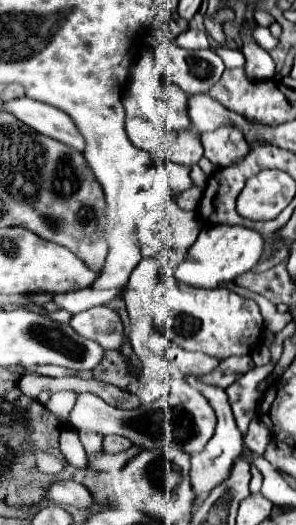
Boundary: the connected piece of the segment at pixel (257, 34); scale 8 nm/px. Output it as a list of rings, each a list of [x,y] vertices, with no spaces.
[[[259,26],[259,28],[253,32],[253,38],[255,38],[255,42],[257,42],[263,50],[267,50],[267,52],[277,46],[277,38],[271,36],[269,28],[261,28],[261,26]]]

